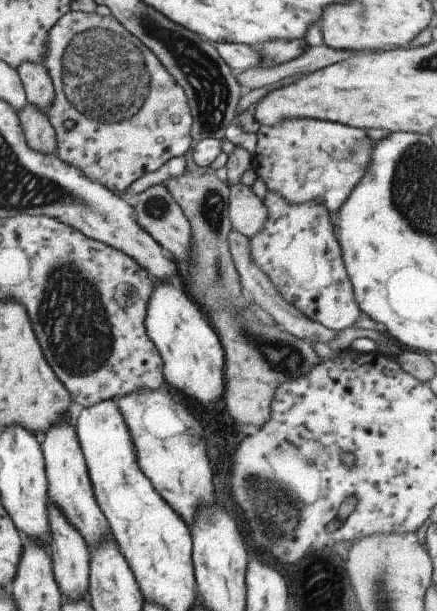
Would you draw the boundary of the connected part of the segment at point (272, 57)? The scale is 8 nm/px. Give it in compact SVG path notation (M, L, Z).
M305 38L301 40L273 40L273 42L261 42L261 44L253 44L253 50L257 50L263 56L263 62L259 64L259 68L273 68L273 66L281 66L287 64L295 58L299 58L301 54L305 54L311 46Z

